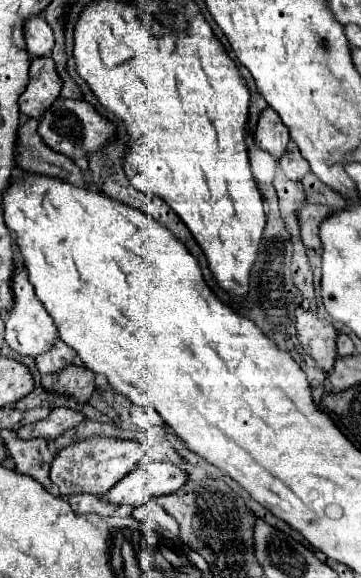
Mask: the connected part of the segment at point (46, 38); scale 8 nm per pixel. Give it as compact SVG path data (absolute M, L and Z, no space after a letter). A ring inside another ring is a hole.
M32 17L26 23L26 45L30 55L40 57L40 55L48 55L54 47L54 35L48 27L48 23L44 21L44 17Z

